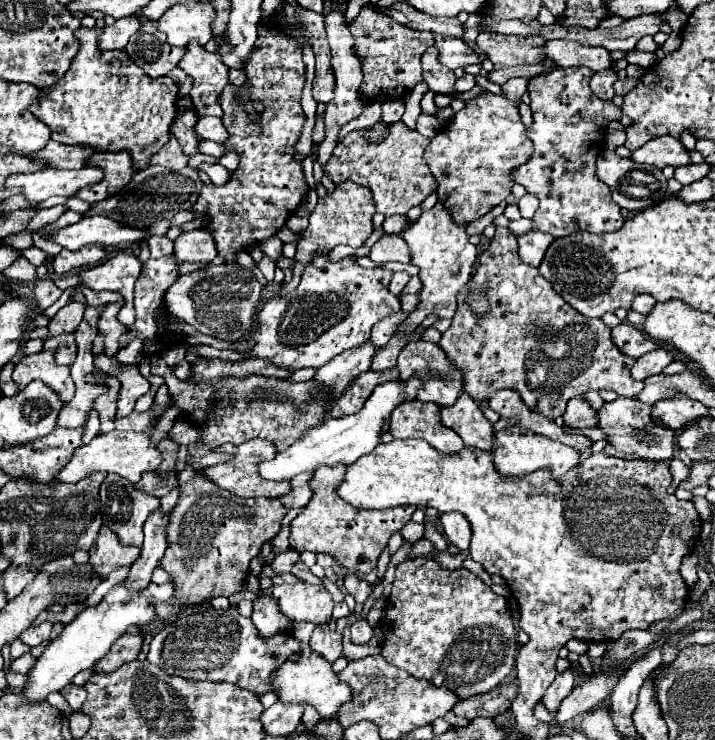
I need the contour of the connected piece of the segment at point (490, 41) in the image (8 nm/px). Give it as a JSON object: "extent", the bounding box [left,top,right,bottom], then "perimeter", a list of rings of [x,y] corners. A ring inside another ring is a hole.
{"extent":[477,32,545,70],"perimeter":[[[479,32],[477,44],[485,50],[487,58],[495,64],[495,70],[517,66],[517,64],[539,64],[545,60],[545,38],[543,36],[499,36]]]}

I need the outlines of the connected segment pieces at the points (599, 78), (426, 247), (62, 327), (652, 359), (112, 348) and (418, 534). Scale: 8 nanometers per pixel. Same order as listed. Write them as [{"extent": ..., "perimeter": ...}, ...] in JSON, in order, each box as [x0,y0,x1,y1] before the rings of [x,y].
[{"extent":[591,70,617,100],"perimeter":[[[603,70],[601,74],[593,74],[593,78],[591,78],[593,94],[597,94],[599,98],[611,100],[615,96],[615,90],[613,90],[615,80],[617,80],[617,72],[615,70]]]},{"extent":[371,202,479,372],"perimeter":[[[437,202],[431,210],[425,210],[421,214],[421,218],[417,222],[413,222],[403,232],[403,238],[411,248],[411,256],[413,256],[411,264],[415,264],[421,270],[419,272],[419,278],[423,282],[423,292],[419,294],[421,302],[419,302],[417,310],[409,314],[405,324],[401,324],[401,330],[397,332],[397,336],[390,339],[383,350],[379,348],[377,354],[373,356],[371,370],[375,370],[375,372],[395,368],[400,350],[408,343],[409,336],[425,320],[425,316],[437,314],[439,318],[453,318],[453,314],[457,310],[457,290],[461,290],[469,282],[469,278],[473,276],[473,266],[477,264],[477,254],[479,252],[469,242],[467,224],[453,222],[451,210],[447,210],[443,206],[443,202]]]},{"extent":[49,302,85,336],"perimeter":[[[69,302],[65,304],[49,322],[49,336],[59,336],[77,330],[79,322],[83,320],[85,304],[81,302]]]},{"extent":[631,350,675,380],"perimeter":[[[655,350],[655,352],[649,352],[641,358],[637,358],[635,366],[631,368],[631,376],[635,380],[645,380],[649,376],[655,376],[655,374],[661,374],[665,370],[665,366],[669,366],[671,362],[675,360],[675,356],[667,350]]]},{"extent":[97,302,125,358],"perimeter":[[[119,302],[113,304],[105,304],[101,318],[97,322],[99,334],[105,338],[105,354],[109,358],[115,358],[115,354],[119,352],[119,336],[125,334],[125,326],[117,320],[117,314],[121,310]]]},{"extent":[401,522,423,544],"perimeter":[[[409,522],[409,524],[405,524],[403,530],[401,530],[401,536],[403,536],[405,542],[415,544],[417,540],[423,538],[423,524],[417,524],[417,522]]]}]

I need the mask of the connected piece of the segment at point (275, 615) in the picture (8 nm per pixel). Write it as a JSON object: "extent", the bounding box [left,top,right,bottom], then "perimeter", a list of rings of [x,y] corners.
{"extent":[253,598,291,636],"perimeter":[[[257,598],[253,602],[253,624],[257,626],[261,636],[273,636],[277,632],[289,630],[291,622],[281,614],[277,602],[273,598]]]}

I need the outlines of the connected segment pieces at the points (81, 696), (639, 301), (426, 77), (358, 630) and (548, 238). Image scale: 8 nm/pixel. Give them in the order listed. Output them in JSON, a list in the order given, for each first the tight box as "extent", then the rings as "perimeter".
[{"extent":[61,684,85,710],"perimeter":[[[69,684],[65,686],[65,690],[61,690],[63,698],[67,700],[67,704],[73,708],[73,710],[81,710],[83,702],[85,702],[85,690],[81,686],[75,686],[75,684]]]},{"extent":[633,294,657,316],"perimeter":[[[641,294],[641,296],[637,296],[635,302],[633,302],[633,310],[645,316],[645,314],[649,314],[649,312],[653,310],[653,308],[651,308],[653,304],[657,304],[657,302],[655,302],[649,294]]]},{"extent":[423,46,455,94],"perimeter":[[[431,46],[425,54],[423,54],[423,82],[429,86],[429,90],[433,90],[435,94],[451,94],[453,92],[453,82],[455,82],[455,74],[441,66],[441,62],[437,60],[437,48]]]},{"extent":[351,620,373,644],"perimeter":[[[357,620],[351,626],[351,642],[353,644],[367,644],[373,636],[373,628],[367,624],[367,620]]]},{"extent":[517,232,555,266],"perimeter":[[[529,232],[517,238],[519,240],[519,256],[523,262],[527,262],[529,266],[539,266],[549,244],[555,240],[551,234],[545,232]]]}]

